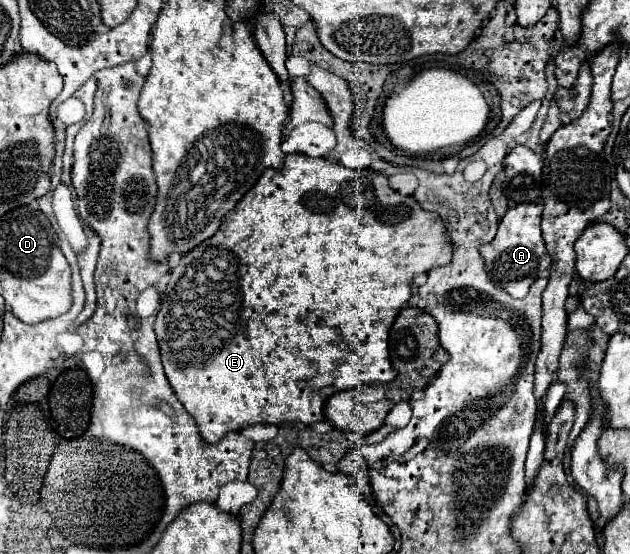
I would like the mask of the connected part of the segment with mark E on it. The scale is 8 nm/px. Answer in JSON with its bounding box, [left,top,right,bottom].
[155,154,451,444]

